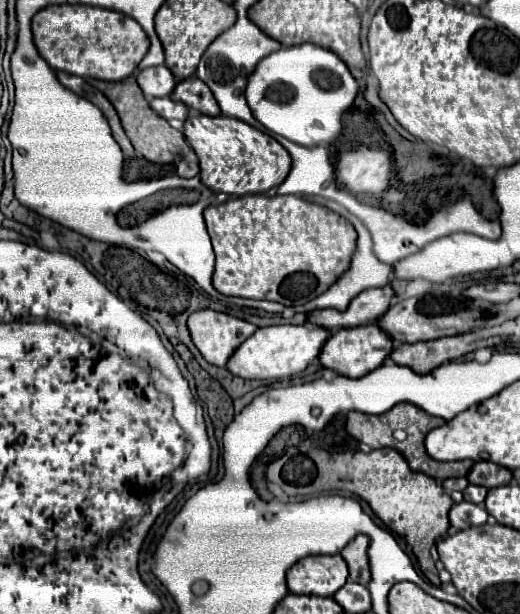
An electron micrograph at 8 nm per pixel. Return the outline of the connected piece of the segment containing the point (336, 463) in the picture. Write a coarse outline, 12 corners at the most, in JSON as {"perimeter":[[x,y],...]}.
{"perimeter":[[290,448],[266,478],[288,496],[344,490],[402,536],[440,586],[430,548],[452,498],[394,448]]}

